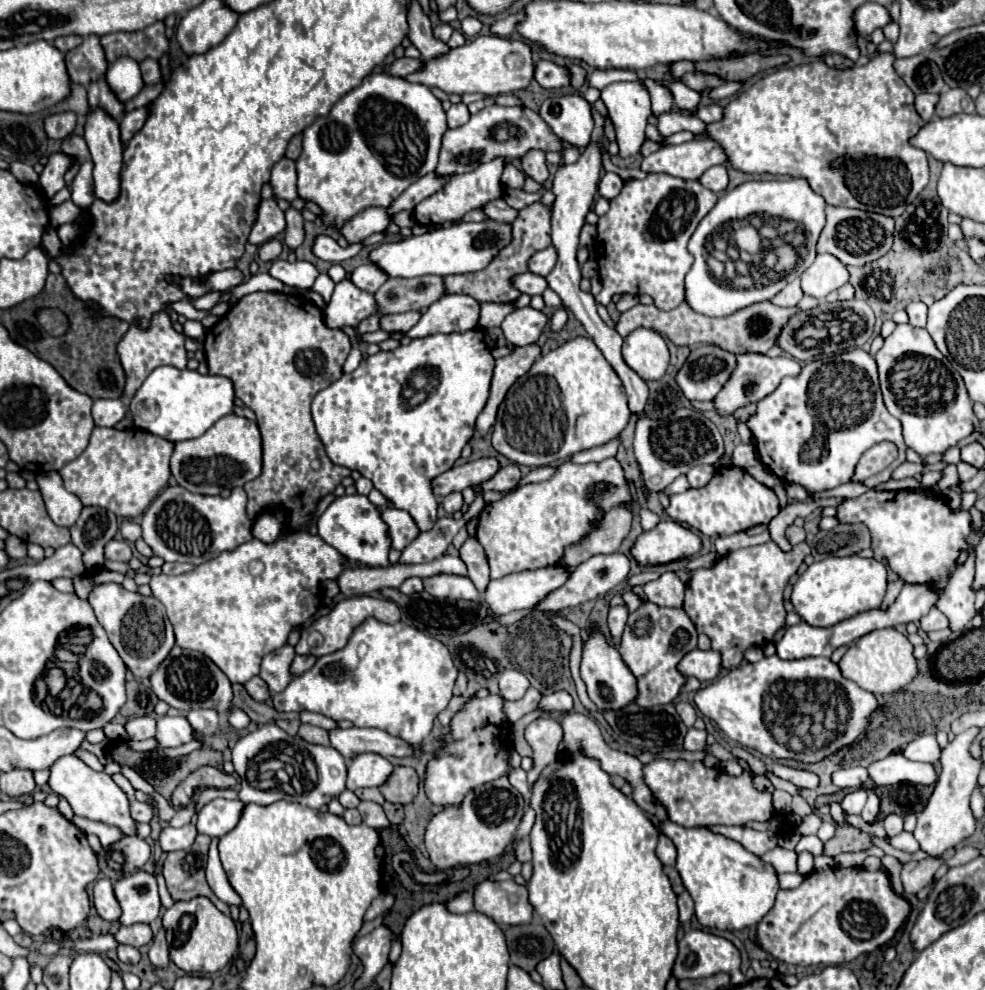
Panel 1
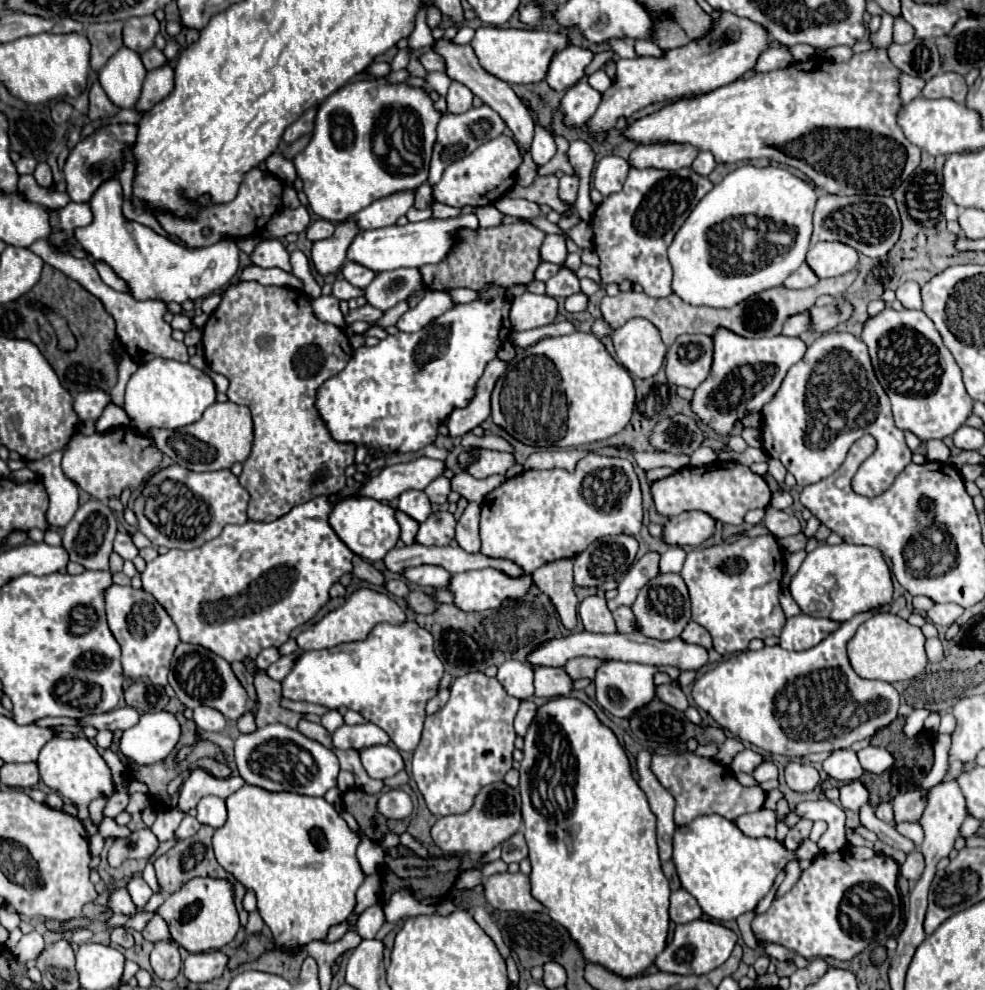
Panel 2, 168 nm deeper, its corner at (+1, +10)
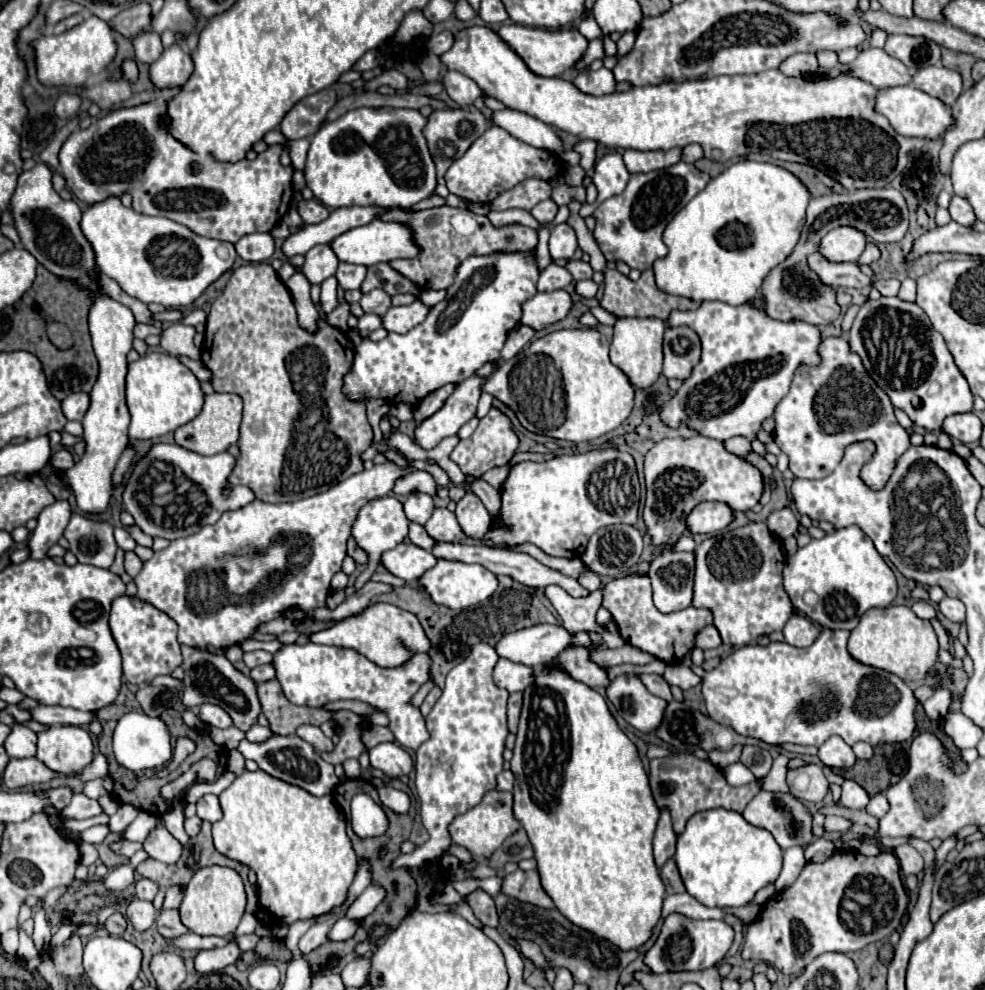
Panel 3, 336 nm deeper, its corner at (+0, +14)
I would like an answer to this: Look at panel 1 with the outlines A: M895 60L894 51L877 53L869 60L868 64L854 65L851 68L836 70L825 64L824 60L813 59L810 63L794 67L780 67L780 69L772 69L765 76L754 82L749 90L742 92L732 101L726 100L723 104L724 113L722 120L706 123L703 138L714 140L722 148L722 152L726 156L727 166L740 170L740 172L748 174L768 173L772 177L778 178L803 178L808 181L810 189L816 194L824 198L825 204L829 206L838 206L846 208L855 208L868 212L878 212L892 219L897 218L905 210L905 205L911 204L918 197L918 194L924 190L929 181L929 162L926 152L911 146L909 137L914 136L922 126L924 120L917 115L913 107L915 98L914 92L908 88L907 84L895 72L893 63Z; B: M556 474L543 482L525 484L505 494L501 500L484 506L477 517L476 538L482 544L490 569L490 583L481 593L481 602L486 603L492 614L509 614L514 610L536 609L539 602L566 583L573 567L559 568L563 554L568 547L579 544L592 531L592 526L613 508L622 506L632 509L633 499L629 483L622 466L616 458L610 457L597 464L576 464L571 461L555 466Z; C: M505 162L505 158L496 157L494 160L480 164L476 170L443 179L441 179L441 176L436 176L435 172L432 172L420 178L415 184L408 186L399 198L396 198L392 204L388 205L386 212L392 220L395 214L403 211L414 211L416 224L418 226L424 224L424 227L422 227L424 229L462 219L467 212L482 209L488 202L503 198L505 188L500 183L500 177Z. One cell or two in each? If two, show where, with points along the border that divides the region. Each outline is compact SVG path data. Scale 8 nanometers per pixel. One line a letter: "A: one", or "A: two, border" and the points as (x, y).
A: one
B: two, border (556, 565), (509, 573), (496, 579), (490, 579)
C: two, border (448, 177), (434, 193), (425, 197), (414, 210)

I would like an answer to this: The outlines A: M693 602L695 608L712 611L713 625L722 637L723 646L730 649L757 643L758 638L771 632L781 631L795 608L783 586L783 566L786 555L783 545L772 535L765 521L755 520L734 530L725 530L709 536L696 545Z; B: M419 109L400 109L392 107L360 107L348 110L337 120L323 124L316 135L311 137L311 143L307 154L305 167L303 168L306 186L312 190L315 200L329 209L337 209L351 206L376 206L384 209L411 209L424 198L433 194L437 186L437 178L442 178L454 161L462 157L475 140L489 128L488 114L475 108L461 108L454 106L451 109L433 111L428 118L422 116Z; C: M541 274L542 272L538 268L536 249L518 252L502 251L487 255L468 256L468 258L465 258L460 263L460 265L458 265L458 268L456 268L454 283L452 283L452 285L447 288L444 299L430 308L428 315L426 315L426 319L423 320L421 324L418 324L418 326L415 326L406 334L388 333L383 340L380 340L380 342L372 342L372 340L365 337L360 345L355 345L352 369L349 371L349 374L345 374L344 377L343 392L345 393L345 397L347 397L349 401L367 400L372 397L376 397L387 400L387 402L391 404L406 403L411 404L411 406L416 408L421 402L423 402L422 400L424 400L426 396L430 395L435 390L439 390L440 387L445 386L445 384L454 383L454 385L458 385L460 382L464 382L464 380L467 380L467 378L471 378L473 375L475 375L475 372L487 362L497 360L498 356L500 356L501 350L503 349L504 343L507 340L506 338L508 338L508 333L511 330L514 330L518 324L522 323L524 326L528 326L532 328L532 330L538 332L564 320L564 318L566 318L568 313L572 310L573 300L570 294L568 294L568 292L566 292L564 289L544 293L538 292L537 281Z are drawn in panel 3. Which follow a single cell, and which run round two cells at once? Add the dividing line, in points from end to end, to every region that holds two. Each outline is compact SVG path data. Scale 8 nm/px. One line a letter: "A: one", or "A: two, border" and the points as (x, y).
A: one
B: two, border (427, 118), (422, 129), (423, 138), (434, 164), (437, 177)
C: two, border (537, 292), (522, 305), (521, 322)

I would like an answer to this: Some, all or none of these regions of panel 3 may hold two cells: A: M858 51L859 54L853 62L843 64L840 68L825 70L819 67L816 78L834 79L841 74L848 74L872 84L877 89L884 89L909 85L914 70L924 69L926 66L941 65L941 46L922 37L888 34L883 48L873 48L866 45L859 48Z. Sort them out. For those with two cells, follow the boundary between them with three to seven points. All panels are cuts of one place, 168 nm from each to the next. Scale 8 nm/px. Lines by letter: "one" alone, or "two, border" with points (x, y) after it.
A: two, border (883, 48), (890, 55), (899, 59), (908, 68), (913, 70)

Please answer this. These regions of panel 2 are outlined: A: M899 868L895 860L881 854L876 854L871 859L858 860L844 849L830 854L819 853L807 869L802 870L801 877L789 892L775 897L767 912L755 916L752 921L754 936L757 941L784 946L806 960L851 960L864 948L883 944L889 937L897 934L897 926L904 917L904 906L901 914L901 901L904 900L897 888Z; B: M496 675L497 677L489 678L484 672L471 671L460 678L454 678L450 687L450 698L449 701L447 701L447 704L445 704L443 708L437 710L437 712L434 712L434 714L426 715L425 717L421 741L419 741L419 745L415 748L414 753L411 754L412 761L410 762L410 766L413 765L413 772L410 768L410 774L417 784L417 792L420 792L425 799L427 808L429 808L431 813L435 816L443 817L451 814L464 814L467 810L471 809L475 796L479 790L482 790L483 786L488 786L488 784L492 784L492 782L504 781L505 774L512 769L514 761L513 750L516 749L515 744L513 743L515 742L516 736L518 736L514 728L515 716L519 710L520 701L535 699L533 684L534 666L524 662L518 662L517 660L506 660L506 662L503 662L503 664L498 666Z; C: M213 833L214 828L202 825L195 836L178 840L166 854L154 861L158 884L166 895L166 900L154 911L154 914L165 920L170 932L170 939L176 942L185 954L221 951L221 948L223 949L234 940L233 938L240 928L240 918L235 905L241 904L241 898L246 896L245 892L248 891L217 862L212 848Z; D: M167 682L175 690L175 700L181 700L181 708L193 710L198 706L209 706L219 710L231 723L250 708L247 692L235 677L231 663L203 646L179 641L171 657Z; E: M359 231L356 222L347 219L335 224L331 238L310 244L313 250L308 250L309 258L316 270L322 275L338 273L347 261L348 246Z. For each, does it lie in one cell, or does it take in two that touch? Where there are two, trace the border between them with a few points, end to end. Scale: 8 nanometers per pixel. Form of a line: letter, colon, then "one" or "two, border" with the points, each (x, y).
A: one
B: two, border (496, 677), (503, 688), (519, 701)
C: two, border (166, 896), (192, 877), (207, 876), (228, 881), (232, 885), (235, 904)
D: one
E: one

